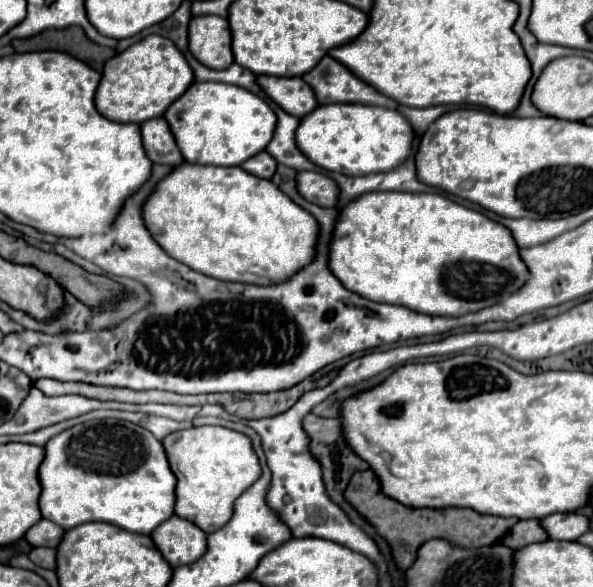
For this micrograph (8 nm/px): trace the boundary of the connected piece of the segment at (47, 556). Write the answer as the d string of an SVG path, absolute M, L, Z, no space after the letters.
M34 548L30 552L30 560L36 566L40 566L40 568L56 570L56 550L50 550L50 548Z

